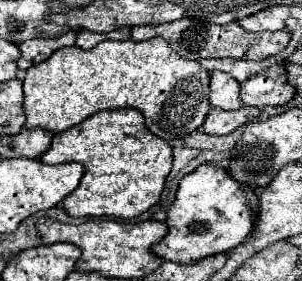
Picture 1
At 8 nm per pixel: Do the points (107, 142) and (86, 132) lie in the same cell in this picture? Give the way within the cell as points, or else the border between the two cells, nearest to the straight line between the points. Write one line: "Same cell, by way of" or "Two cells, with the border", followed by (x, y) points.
Same cell, by way of (99, 137)

